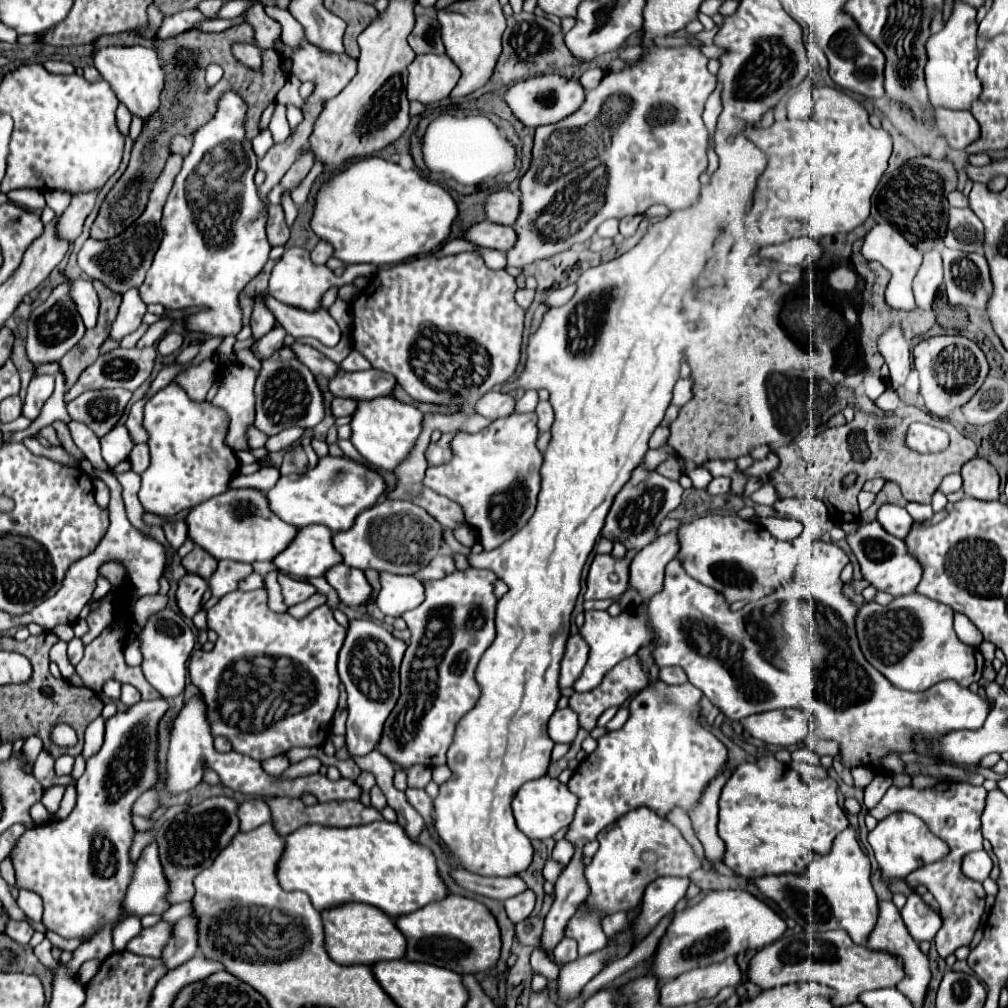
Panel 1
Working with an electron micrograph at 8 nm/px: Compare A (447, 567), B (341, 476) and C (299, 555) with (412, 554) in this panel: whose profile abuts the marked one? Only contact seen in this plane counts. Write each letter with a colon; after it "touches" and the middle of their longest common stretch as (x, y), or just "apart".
A: touches (428, 564)
B: touches (354, 520)
C: touches (335, 548)

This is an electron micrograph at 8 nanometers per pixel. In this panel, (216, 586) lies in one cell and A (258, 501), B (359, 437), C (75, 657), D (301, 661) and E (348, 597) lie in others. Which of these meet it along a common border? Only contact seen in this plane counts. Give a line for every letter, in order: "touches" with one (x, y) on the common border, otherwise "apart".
A: touches (235, 560)
B: apart
C: apart
D: touches (227, 593)
E: apart

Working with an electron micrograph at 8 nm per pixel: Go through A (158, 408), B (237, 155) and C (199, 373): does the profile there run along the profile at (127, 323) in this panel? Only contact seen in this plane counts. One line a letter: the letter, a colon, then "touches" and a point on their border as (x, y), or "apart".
A: apart
B: touches (141, 296)
C: apart

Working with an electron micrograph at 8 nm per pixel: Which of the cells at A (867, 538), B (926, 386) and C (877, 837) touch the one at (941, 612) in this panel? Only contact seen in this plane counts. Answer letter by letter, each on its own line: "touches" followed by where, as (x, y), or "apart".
A: touches (905, 594)
B: apart
C: apart

